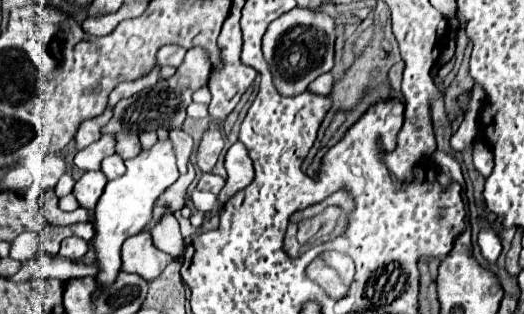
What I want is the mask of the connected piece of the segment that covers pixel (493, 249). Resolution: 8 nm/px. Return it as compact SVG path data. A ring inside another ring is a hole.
M483 229L483 231L479 233L479 247L481 247L483 257L485 257L489 263L495 263L497 257L501 255L501 241L499 241L499 237L497 237L493 231L489 231L489 229Z

